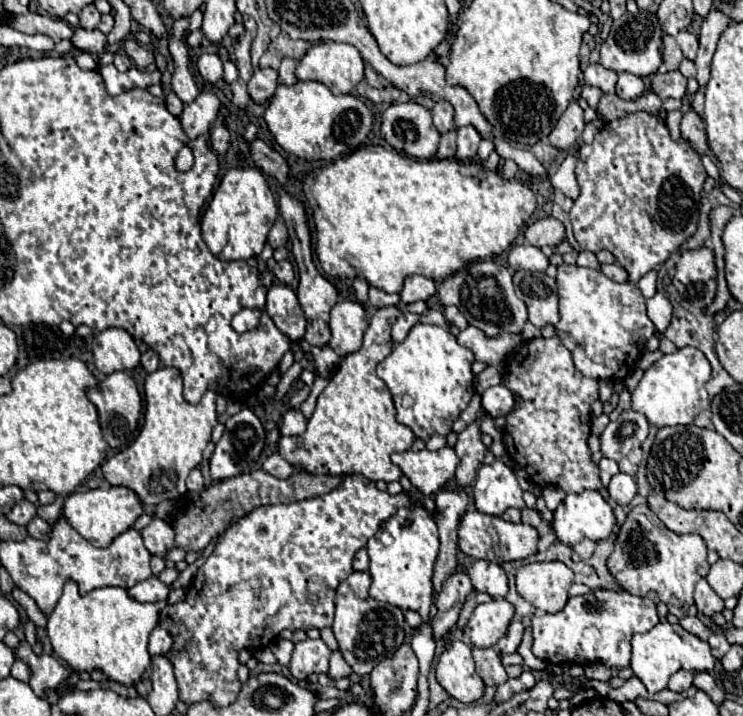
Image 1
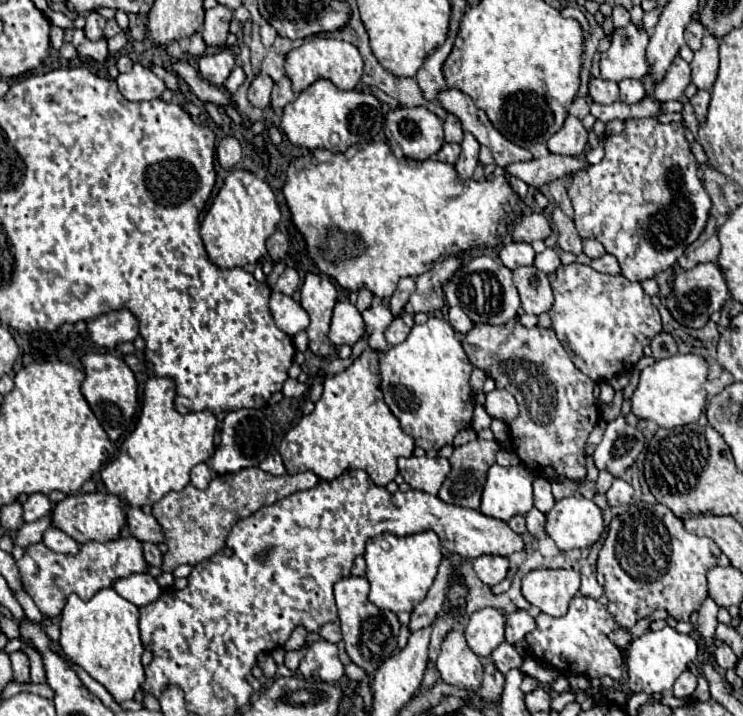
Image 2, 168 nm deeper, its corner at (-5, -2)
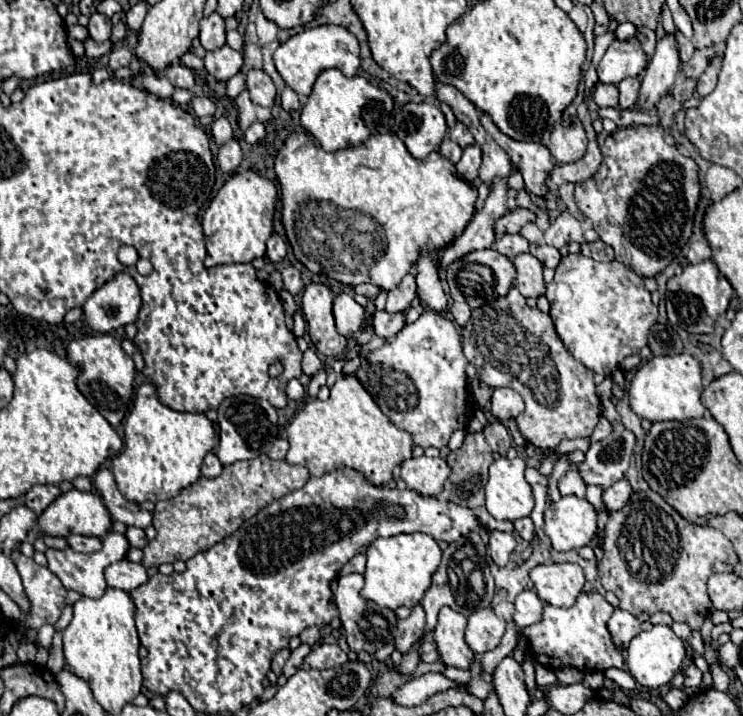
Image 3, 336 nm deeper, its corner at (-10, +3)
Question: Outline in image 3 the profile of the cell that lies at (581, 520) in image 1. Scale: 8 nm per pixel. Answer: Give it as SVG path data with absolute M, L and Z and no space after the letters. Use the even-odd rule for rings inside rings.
M561 497L545 509L545 533L555 551L589 545L597 531L597 513L587 499Z

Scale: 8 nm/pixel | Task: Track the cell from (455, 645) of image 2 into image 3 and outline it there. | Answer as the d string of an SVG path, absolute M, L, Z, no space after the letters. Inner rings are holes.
M441 607L437 625L433 629L433 639L439 651L439 657L445 665L453 665L459 669L469 669L471 659L475 657L473 651L467 647L463 639L467 619L453 611L451 607Z

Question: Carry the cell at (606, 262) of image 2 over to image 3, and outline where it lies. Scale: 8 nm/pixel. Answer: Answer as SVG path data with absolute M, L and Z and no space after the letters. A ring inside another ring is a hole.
M595 241L595 243L583 243L581 245L581 253L585 257L591 257L595 261L611 261L613 259L613 249L609 245L605 245L603 241Z

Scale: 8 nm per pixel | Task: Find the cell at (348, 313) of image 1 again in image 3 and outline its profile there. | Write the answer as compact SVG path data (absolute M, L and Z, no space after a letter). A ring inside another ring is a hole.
M341 293L333 301L333 317L343 337L353 337L363 329L365 309L347 293Z

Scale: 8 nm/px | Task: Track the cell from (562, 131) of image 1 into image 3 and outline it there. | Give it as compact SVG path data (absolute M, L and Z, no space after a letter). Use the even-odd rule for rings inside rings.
M577 117L563 119L555 125L551 133L551 143L549 151L555 157L557 165L565 163L575 163L585 155L587 149L587 137L581 121Z

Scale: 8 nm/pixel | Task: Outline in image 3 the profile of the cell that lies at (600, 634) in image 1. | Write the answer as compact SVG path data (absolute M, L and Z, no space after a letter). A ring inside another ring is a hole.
M581 593L575 601L573 607L569 609L561 609L561 607L553 607L553 605L545 605L543 611L543 619L535 625L529 625L523 629L523 635L529 639L533 657L537 663L549 667L549 669L557 669L557 667L575 667L579 671L591 671L591 669L599 669L605 671L609 667L623 667L623 655L621 651L615 647L609 631L607 631L607 621L613 613L613 605L599 593Z

